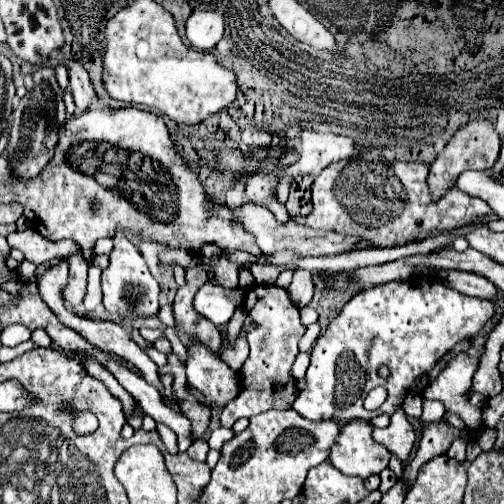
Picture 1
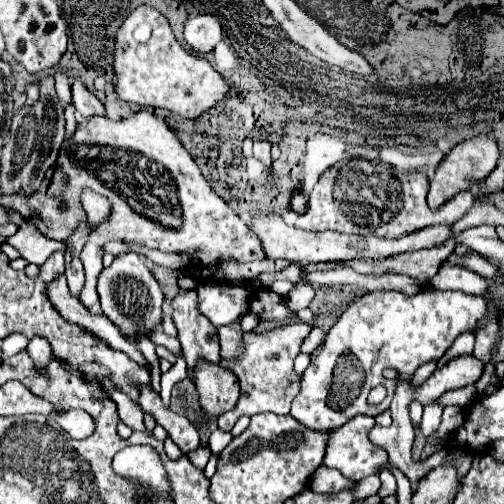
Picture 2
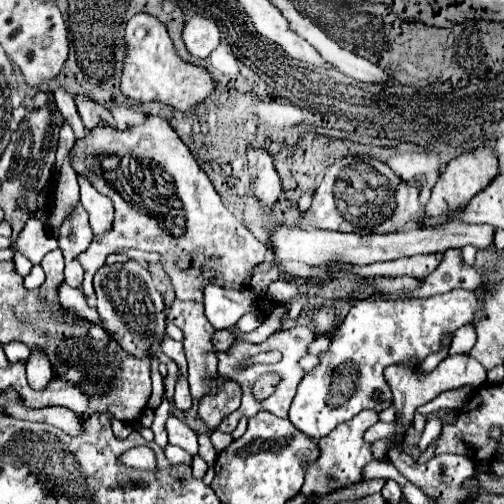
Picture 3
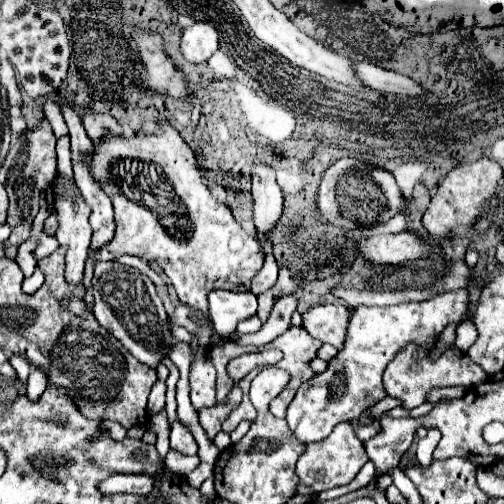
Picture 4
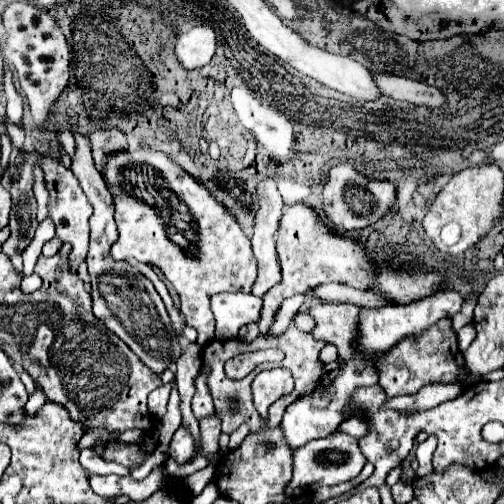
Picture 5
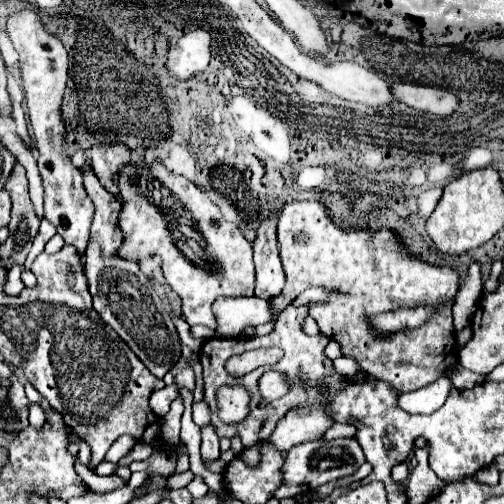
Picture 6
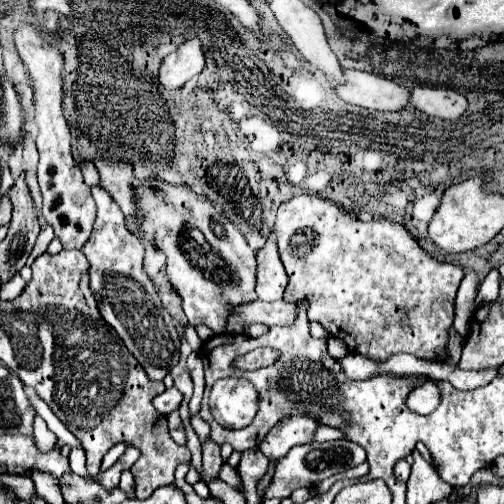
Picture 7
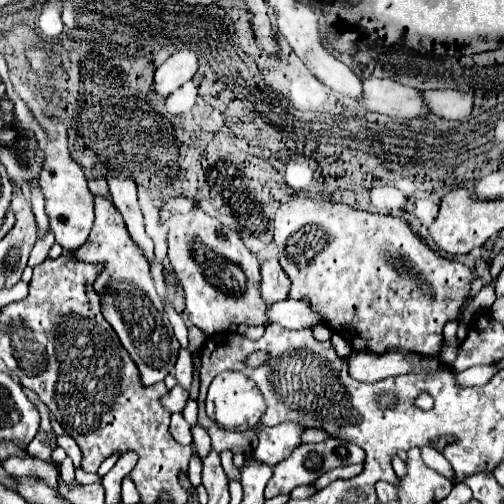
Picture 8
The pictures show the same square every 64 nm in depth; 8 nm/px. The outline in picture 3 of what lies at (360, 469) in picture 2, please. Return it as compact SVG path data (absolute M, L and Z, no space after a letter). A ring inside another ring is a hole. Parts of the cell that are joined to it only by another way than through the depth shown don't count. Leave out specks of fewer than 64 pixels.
M382 402L378 404L374 410L364 410L360 414L356 414L352 420L342 422L336 430L332 430L328 436L324 436L324 440L320 440L320 458L308 466L306 470L306 482L302 486L302 494L326 494L334 488L342 488L354 482L362 480L362 470L368 462L374 460L372 456L372 444L364 440L364 432L378 422L378 412L382 408L388 408L392 402ZM328 476L334 478L334 484L328 484Z

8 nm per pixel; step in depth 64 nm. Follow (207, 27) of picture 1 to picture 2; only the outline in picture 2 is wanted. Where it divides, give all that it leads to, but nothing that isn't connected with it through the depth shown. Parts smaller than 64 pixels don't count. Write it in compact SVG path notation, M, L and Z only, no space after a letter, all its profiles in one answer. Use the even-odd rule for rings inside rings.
M198 14L186 20L184 40L196 54L208 54L222 40L220 20L212 14Z

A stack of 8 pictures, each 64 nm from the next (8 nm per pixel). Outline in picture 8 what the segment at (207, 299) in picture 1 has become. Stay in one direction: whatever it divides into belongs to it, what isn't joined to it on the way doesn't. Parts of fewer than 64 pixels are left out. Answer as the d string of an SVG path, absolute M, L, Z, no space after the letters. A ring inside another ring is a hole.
M282 300L268 306L268 320L284 328L312 328L314 324L322 324L318 316L310 310L310 306L298 300Z

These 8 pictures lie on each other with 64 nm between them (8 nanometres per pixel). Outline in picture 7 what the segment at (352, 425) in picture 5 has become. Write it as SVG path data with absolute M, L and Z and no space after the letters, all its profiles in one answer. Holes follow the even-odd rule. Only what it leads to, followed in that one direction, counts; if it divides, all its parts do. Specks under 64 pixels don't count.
M320 426L314 436L316 442L328 442L328 440L336 440L336 438L344 438L344 432L340 432L338 428L332 428L332 426Z

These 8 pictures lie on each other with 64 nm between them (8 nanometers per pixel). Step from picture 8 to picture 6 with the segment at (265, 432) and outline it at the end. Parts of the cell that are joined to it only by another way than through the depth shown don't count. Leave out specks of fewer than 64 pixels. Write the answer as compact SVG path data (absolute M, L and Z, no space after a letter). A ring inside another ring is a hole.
M294 408L280 420L270 442L280 452L288 452L292 446L322 438L332 424L334 420L326 408Z

